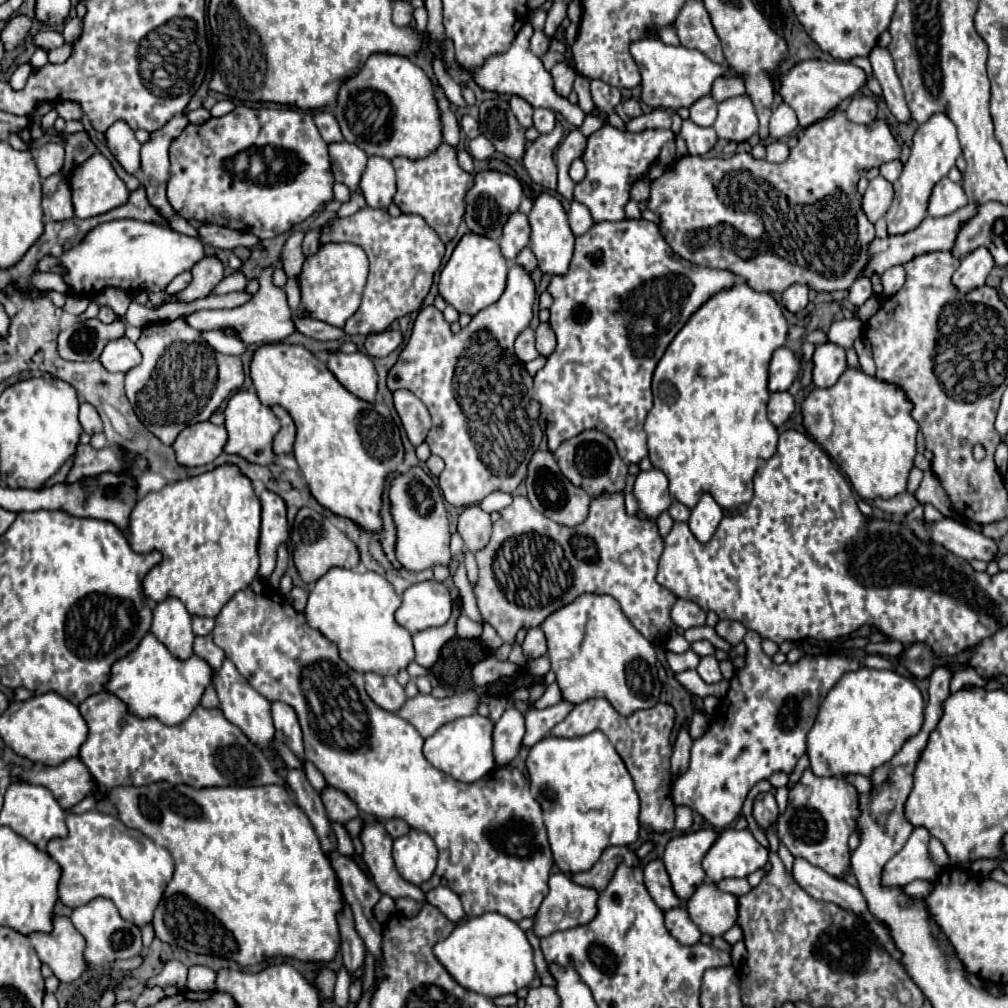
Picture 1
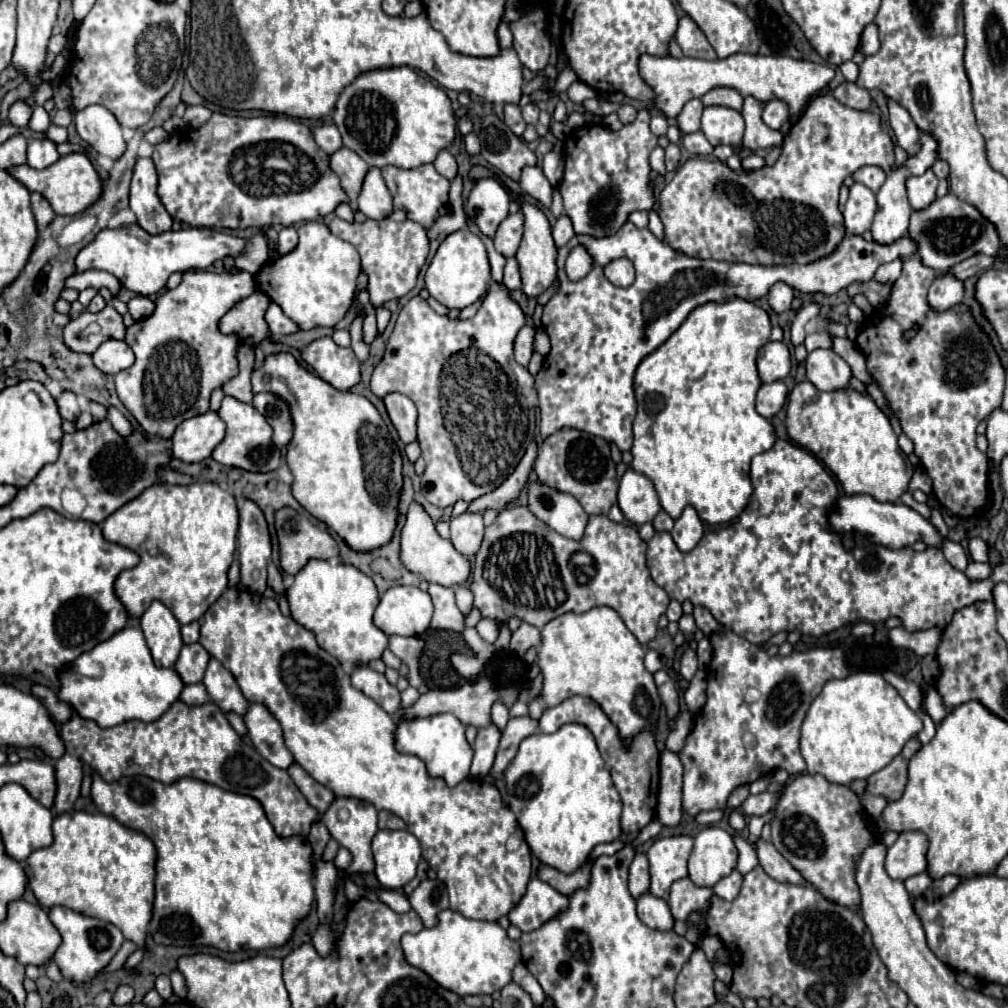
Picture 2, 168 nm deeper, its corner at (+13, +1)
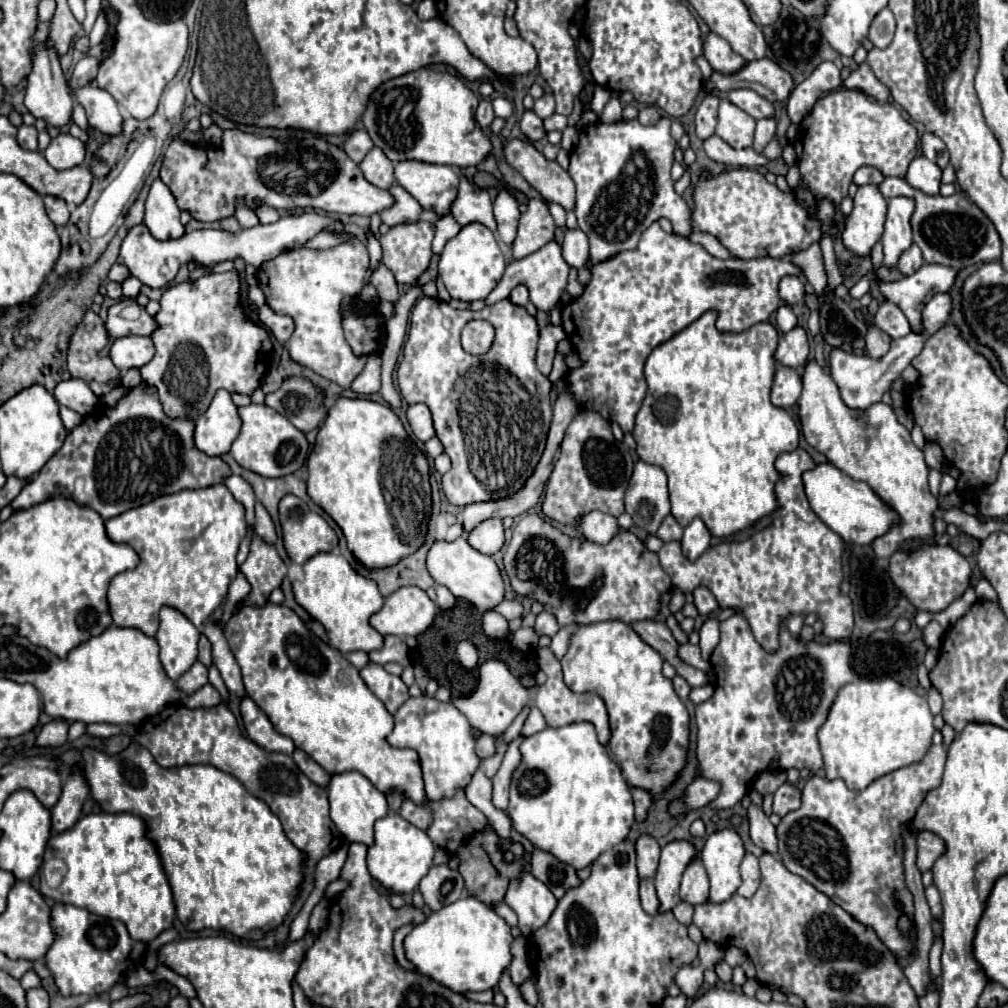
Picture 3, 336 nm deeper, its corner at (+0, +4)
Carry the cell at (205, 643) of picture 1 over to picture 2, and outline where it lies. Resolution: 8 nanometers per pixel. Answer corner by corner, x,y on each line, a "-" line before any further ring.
199,643
185,645
181,649
181,655
179,655
173,669
177,671
177,675
181,677
181,681
185,685
199,683
199,681
203,681
203,673
205,673
205,667
207,667
209,659
211,659
209,653

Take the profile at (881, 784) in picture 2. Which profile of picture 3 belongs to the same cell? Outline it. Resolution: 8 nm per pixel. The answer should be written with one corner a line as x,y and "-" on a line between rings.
932,744
920,762
898,768
864,790
850,790
842,778
828,780
812,774
802,790
802,806
788,812
776,828
784,866
830,896
858,922
872,926
878,938
900,958
908,958
912,944
896,928
894,898
904,902
906,914
912,916
914,912
912,894
904,884
900,832
904,822
912,822
926,792
942,782
944,762
944,746

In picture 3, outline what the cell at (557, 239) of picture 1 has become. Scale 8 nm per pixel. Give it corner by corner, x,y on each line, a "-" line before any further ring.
550,240
546,246
542,246
540,250
536,250
534,254
522,258
522,260
514,260
506,266
506,272
502,276
502,280
498,282
498,286
488,294
486,298
486,304
496,304
498,300
504,300
508,298
510,290
516,286
516,284
524,284
528,286
530,290
530,300
534,302
534,306
538,310
544,310
544,312
550,312
556,302
560,300
564,288
566,288
566,280
568,280
568,264
566,260
562,258
562,248
556,240

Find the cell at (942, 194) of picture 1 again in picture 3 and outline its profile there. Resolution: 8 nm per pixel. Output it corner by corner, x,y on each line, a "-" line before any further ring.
916,156
910,162
906,182
912,188
924,192
926,196
938,196
940,194
940,180
942,180
942,170
938,168
938,164
926,160
926,156

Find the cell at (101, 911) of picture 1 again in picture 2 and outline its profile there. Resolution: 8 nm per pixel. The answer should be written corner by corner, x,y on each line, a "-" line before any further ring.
51,907
49,919
55,925
55,929
61,933
61,945
53,953
53,961
59,965
59,971
65,981
75,981
75,983
89,983
95,979
101,969
109,965
113,955
119,951
121,943
125,941
121,931
113,927
111,923
105,923
101,919
85,917
73,909
67,907

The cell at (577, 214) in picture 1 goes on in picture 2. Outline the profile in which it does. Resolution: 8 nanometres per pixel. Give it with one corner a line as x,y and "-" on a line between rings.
561,215
553,227
553,241
557,247
563,247
571,237
573,237
573,225
569,223
567,215

